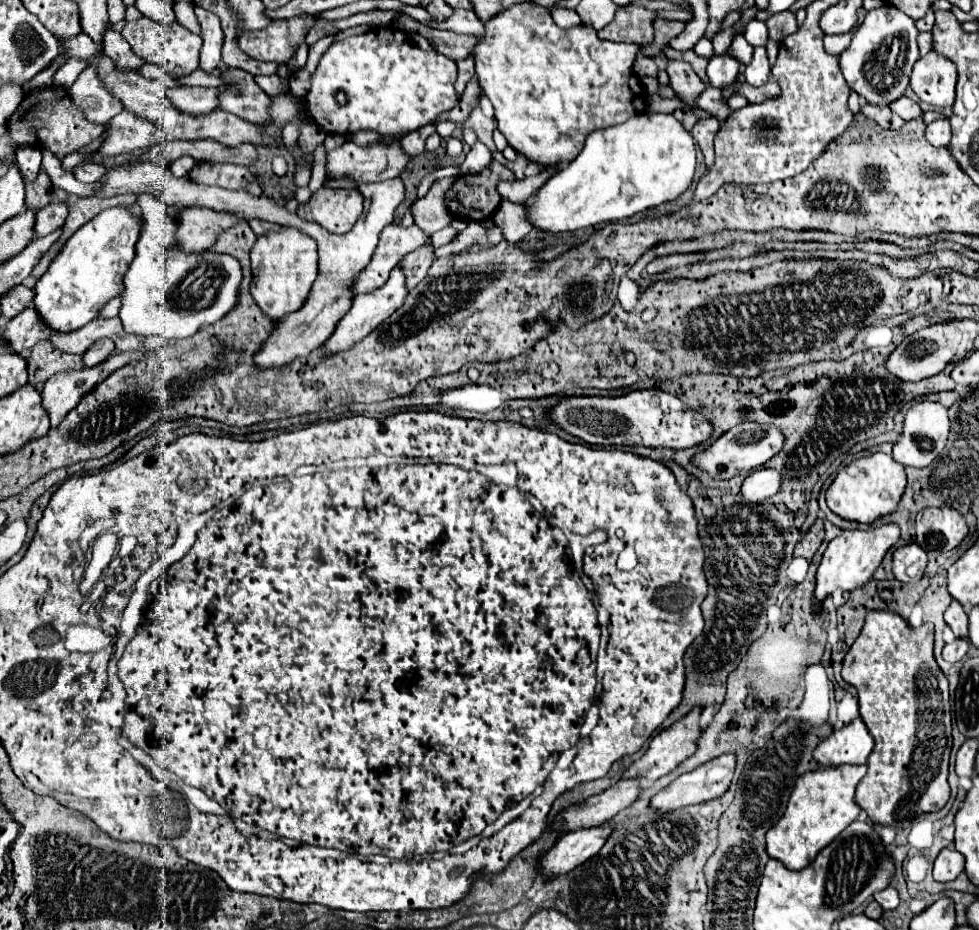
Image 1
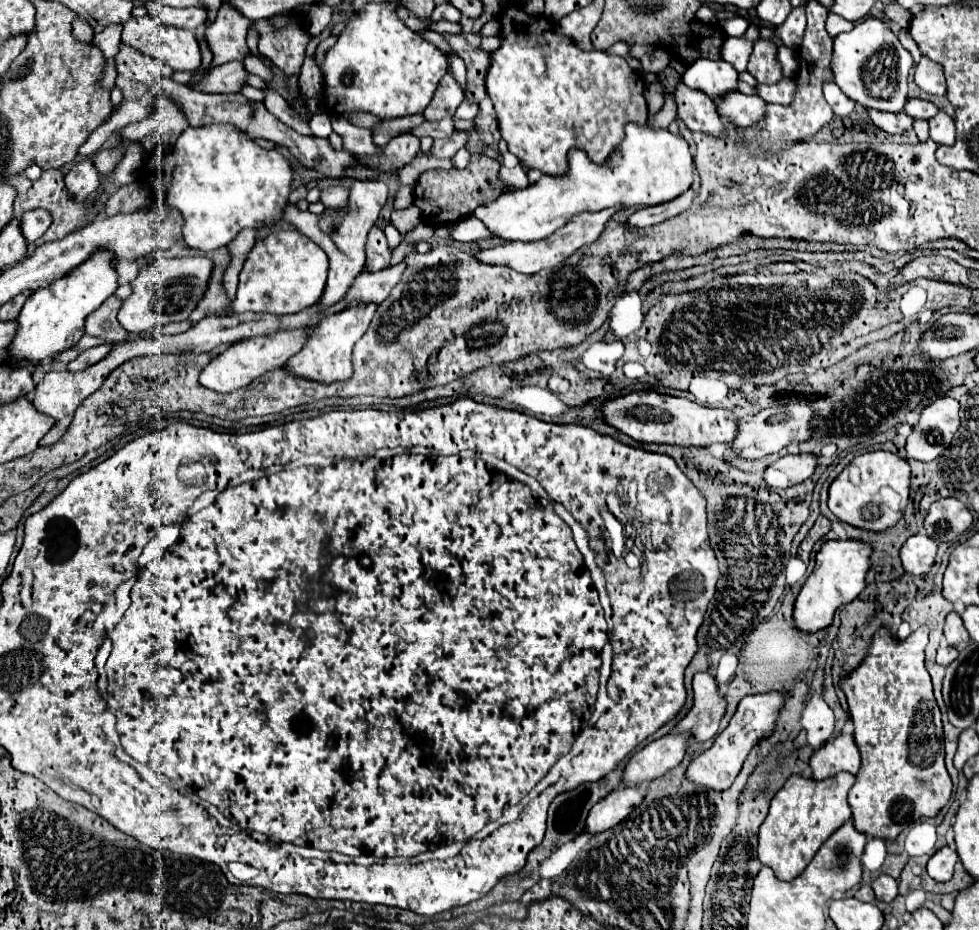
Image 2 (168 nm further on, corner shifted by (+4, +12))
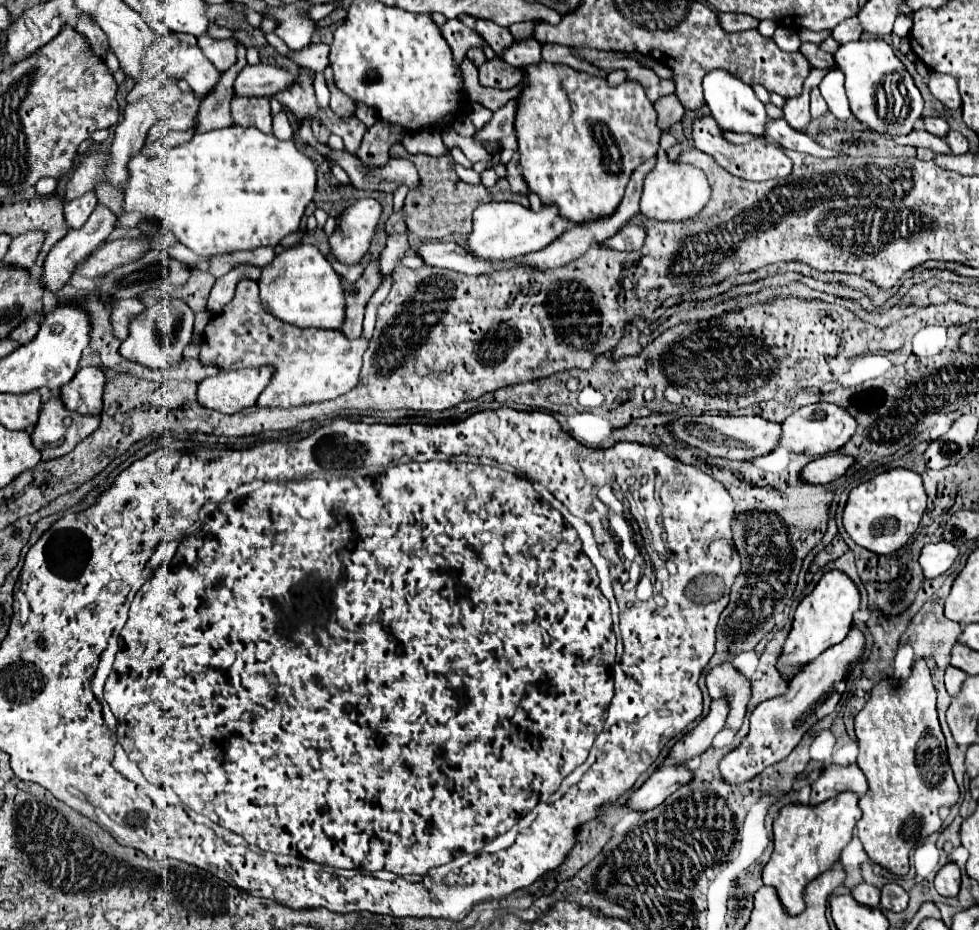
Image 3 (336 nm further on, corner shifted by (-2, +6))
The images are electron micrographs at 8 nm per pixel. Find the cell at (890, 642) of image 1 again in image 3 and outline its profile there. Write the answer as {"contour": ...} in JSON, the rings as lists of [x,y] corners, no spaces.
{"contour":[[[918,660],[912,668],[910,678],[894,686],[892,680],[882,680],[874,690],[864,710],[856,716],[856,736],[858,736],[858,768],[868,780],[868,792],[860,798],[862,818],[858,820],[858,838],[874,864],[880,864],[896,876],[906,876],[910,870],[908,852],[916,848],[926,836],[934,834],[942,826],[940,808],[950,808],[958,802],[960,790],[952,776],[952,768],[946,756],[946,742],[940,730],[936,714],[936,690],[932,686],[930,670],[924,660]]]}

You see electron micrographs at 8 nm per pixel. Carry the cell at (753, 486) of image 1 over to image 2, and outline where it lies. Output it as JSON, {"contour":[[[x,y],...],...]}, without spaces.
{"contour":[[[786,454],[764,470],[764,482],[774,488],[788,488],[812,476],[816,458],[812,454]]]}

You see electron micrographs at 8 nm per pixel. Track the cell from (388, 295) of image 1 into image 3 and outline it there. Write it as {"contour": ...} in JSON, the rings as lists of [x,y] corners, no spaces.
{"contour":[[[242,280],[236,286],[236,294],[230,304],[226,304],[218,316],[212,316],[208,326],[204,328],[202,346],[198,360],[202,366],[214,366],[218,370],[238,370],[238,368],[258,368],[270,366],[274,368],[270,384],[260,394],[256,406],[258,408],[292,408],[302,404],[316,404],[334,400],[346,392],[350,392],[358,384],[358,374],[362,368],[362,354],[368,342],[364,338],[348,340],[340,330],[302,330],[290,326],[278,318],[274,318],[262,304],[258,296],[258,284],[250,280]]]}

